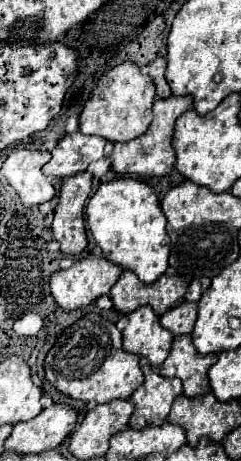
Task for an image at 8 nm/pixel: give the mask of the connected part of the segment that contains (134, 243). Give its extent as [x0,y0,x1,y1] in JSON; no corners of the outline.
[87,177,169,283]

